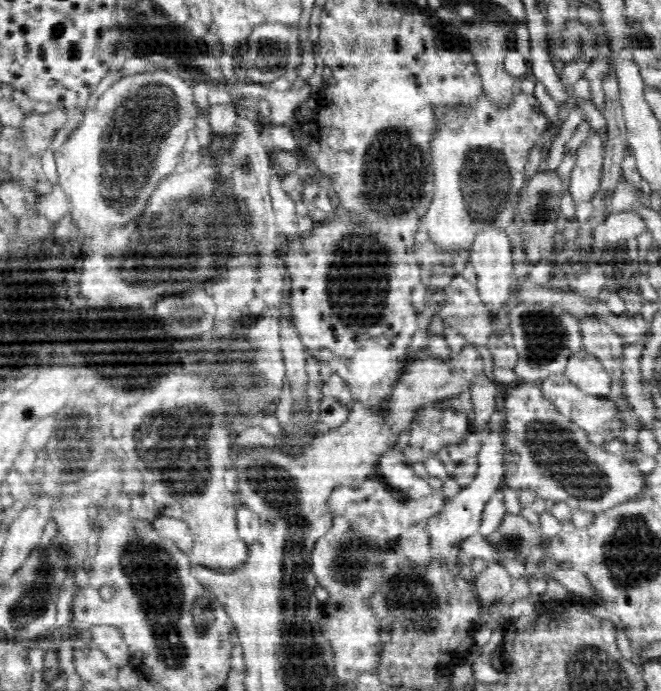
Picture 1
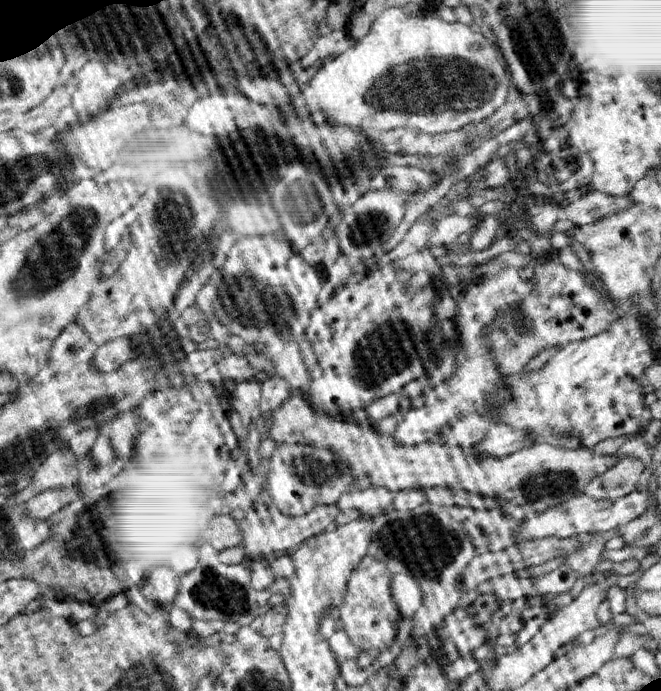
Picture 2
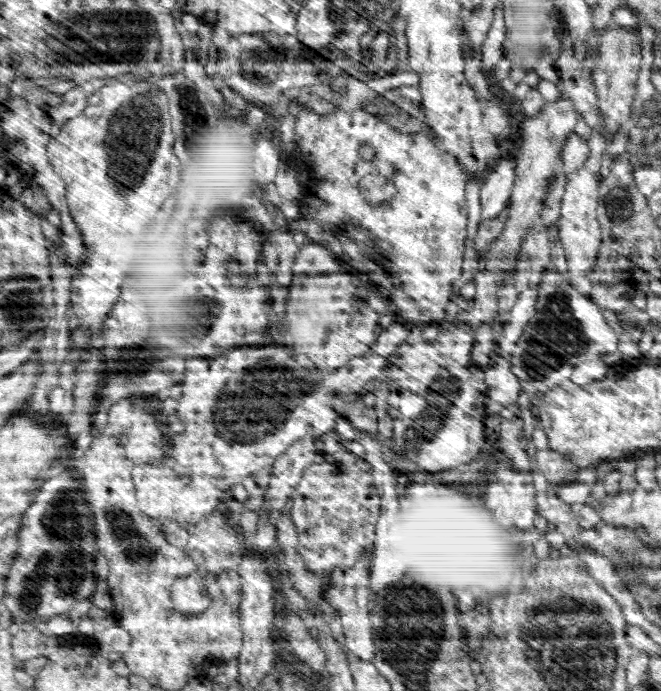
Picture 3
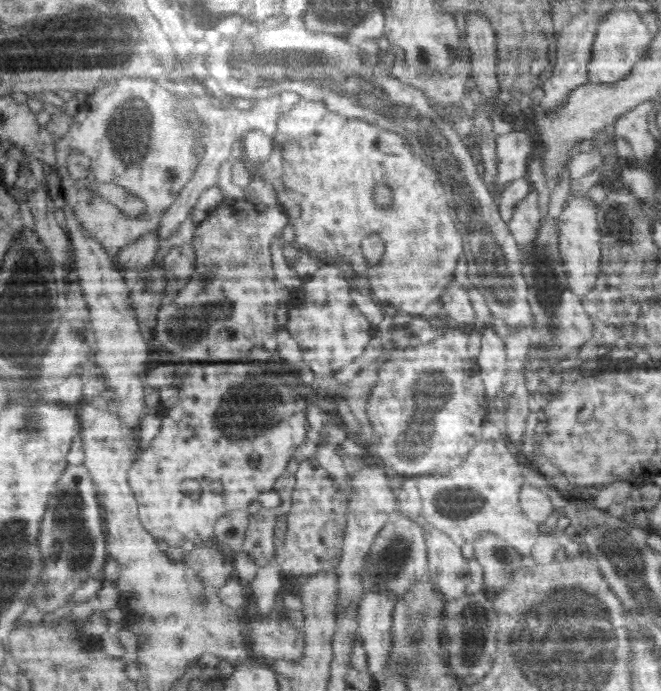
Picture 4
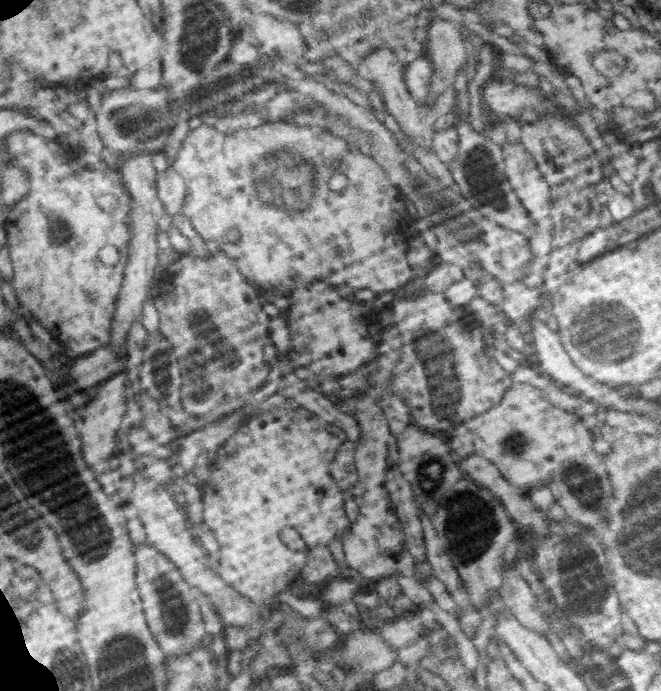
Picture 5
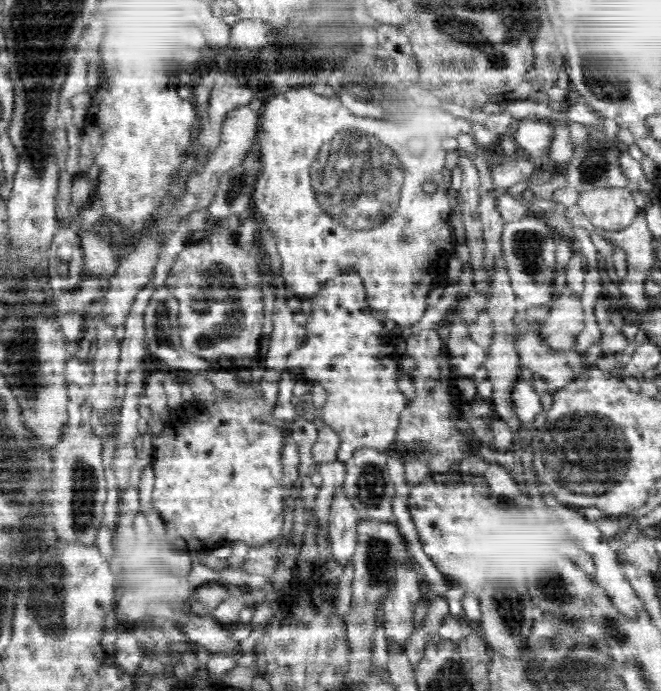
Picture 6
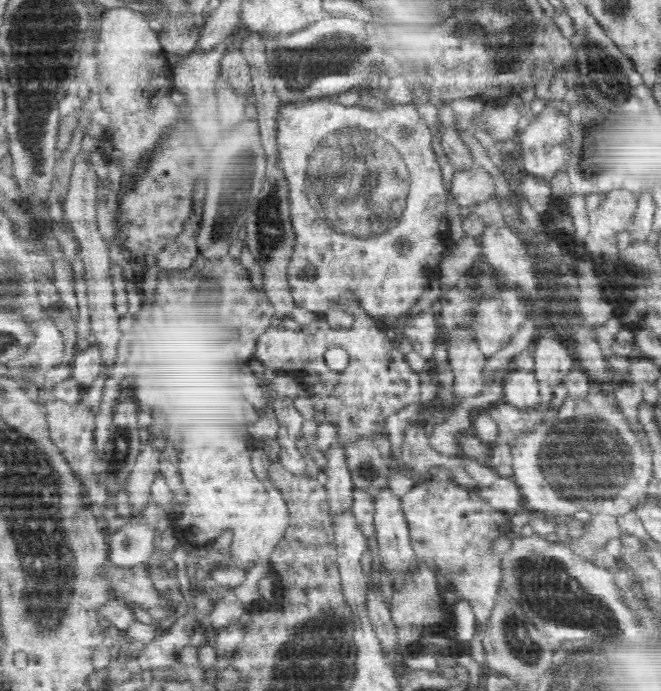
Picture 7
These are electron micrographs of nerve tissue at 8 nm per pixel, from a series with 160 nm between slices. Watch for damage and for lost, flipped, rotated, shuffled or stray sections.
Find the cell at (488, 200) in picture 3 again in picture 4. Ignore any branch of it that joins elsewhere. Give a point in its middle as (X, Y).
(514, 149)

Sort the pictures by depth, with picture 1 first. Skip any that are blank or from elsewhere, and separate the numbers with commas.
1, 2, 3, 4, 5, 6, 7

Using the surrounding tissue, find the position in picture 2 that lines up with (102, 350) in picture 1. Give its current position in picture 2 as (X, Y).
(236, 137)

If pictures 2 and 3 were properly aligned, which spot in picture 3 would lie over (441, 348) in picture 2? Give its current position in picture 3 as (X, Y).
(377, 245)

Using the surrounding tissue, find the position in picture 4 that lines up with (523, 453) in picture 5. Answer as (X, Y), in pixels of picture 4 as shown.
(462, 522)

